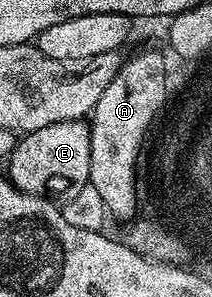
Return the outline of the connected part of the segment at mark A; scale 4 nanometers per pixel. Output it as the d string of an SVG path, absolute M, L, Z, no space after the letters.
M149 48L128 57L123 67L109 80L109 88L101 92L94 110L89 115L91 151L89 185L101 192L101 200L107 205L107 214L115 218L134 219L137 214L135 201L135 148L140 134L147 126L152 111L163 98L163 75L157 49Z

